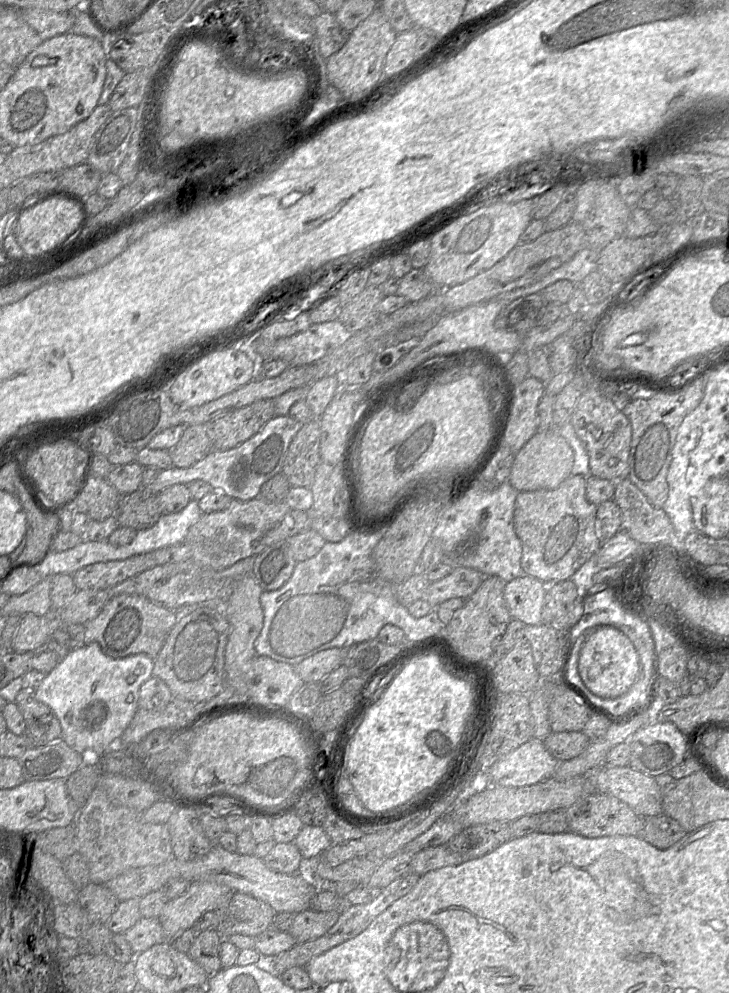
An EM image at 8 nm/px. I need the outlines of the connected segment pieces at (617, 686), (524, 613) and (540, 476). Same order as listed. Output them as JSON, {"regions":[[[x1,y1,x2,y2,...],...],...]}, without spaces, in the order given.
{"regions":[[[613,626,598,627,583,644,579,653,579,677,584,686,599,698,613,699,626,693,636,681,639,670,639,656,633,643]],[[524,575,504,584,503,596,511,618,517,618,525,625,538,625,542,623,542,607,547,591,547,585,542,581]],[[537,431,514,455,508,481,518,492,552,490,572,475,573,462,572,448,557,431]]]}

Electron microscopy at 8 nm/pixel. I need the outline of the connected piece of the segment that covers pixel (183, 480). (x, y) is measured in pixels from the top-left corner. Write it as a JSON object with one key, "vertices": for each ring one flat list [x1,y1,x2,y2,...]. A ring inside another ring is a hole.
{"vertices":[[289,415,274,416,255,435,229,450,212,450,203,459,186,468,170,467,160,471,146,489,160,493,174,484,189,484,194,480,209,483,214,491,220,491,232,499,241,501,260,497,262,485,282,467,291,441,306,422,299,422]]}

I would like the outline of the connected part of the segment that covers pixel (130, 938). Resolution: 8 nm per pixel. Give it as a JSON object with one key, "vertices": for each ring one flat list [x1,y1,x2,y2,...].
{"vertices":[[141,917,124,933,124,936,134,952,134,958,153,945,167,941,158,918]]}

